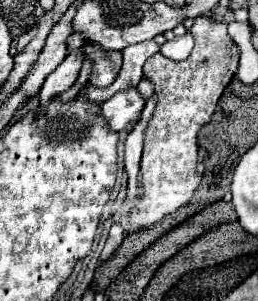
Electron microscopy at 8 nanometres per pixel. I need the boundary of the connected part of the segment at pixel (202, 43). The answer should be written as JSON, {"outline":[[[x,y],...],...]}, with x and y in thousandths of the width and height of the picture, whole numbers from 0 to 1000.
{"outline":[[[767,53],[736,106],[752,120],[752,166],[721,199],[674,206],[659,193],[636,193],[628,179],[597,179],[558,213],[558,252],[597,279],[612,346],[566,432],[543,538],[543,605],[558,658],[504,704],[512,757],[589,751],[597,738],[628,731],[651,711],[674,711],[690,691],[736,671],[752,631],[783,598],[764,571],[767,439],[829,379],[845,326],[915,239],[907,226],[891,226],[891,206],[922,206],[922,153],[891,120],[876,120],[876,73]]]}

